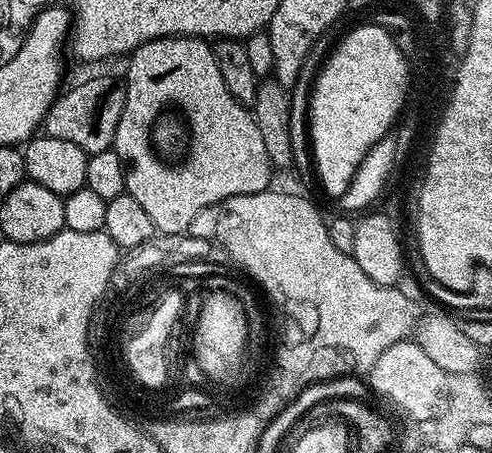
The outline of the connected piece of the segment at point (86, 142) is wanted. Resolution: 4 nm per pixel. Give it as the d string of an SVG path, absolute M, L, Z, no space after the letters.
M89 77L74 89L66 88L53 102L43 122L44 136L67 139L75 147L83 147L85 153L98 153L113 148L113 140L119 127L119 119L125 106L125 82L117 77Z

